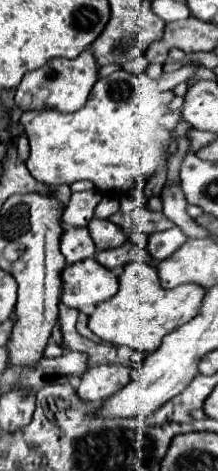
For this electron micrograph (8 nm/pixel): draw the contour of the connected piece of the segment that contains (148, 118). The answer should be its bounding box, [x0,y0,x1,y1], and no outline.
[20,71,190,195]

